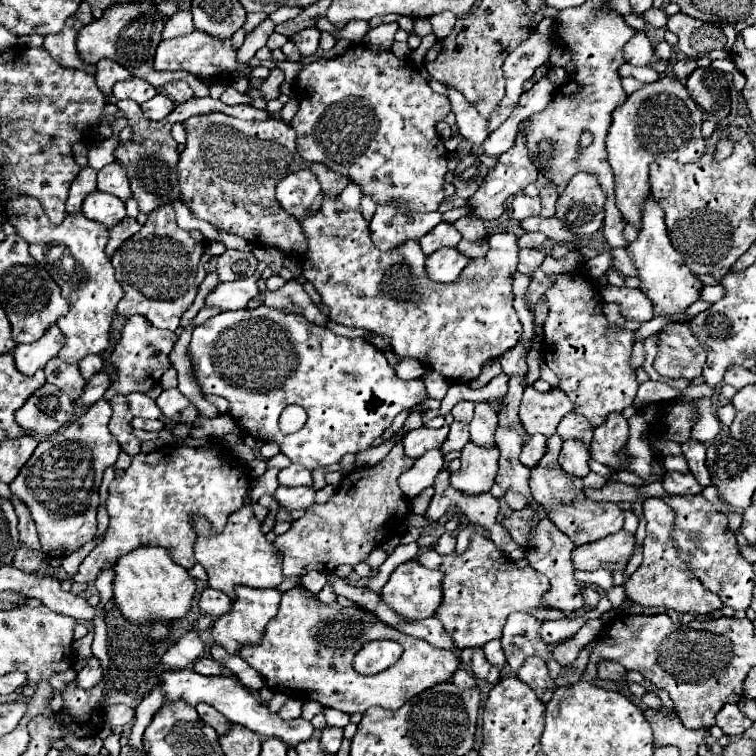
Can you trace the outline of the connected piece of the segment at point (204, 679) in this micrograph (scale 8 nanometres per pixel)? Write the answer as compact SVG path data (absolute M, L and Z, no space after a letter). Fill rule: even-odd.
M183 668L183 670L165 670L159 676L159 684L161 684L161 692L165 694L165 700L175 702L175 700L183 700L189 706L197 706L199 702L211 704L213 708L217 708L223 716L227 716L231 722L241 724L253 732L257 732L259 736L265 738L279 738L287 744L299 744L303 740L309 740L313 736L313 726L311 722L297 718L297 720L283 720L277 714L269 712L267 706L259 704L257 698L243 688L235 678L223 678L223 676L201 676L195 672L193 668Z

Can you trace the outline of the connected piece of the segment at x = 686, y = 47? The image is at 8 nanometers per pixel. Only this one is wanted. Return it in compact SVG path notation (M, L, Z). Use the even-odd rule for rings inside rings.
M675 14L675 16L671 16L669 18L669 22L667 22L667 28L671 30L671 32L675 32L677 36L679 36L679 50L683 52L683 54L687 54L687 56L697 56L697 52L691 48L691 42L689 42L689 38L691 38L691 34L697 30L701 26L701 22L697 20L697 18L691 18L691 16L687 16L687 14Z

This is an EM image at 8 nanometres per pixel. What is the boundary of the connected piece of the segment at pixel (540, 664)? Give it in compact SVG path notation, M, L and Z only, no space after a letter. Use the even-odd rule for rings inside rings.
M531 656L523 662L523 666L519 668L517 672L519 680L529 684L533 688L533 692L547 704L551 698L553 698L553 692L555 692L555 682L553 678L549 676L547 672L547 666L541 658L537 656Z

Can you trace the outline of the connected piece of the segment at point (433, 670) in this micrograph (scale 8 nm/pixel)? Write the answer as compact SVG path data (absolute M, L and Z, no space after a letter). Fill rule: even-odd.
M301 588L283 594L277 616L267 624L259 646L241 648L239 656L249 662L267 680L273 692L283 692L295 700L315 700L325 708L335 708L347 714L365 712L371 706L397 710L423 690L453 682L459 660L451 650L439 650L429 642L411 638L375 618L375 614L359 606L339 606L339 602L325 606L317 598L307 602ZM375 638L395 638L403 646L403 656L395 666L373 676L357 674L353 658L363 644Z

